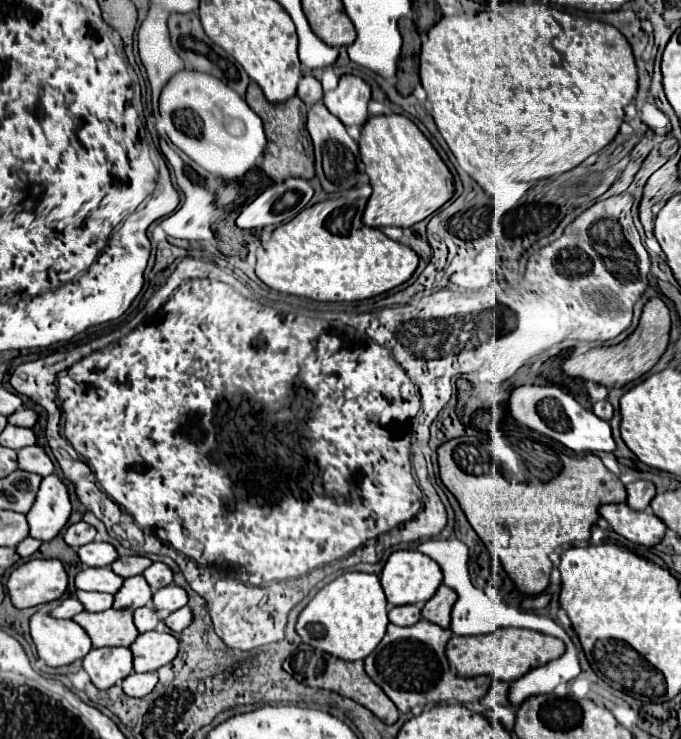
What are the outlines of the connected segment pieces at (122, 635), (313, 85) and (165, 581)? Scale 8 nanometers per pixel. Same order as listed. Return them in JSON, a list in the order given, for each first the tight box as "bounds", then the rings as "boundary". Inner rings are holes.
[{"bounds":[73,610,139,648],"boundary":[[[103,610],[99,614],[79,612],[73,616],[91,638],[93,648],[111,648],[111,646],[131,646],[131,640],[139,634],[133,624],[133,610]]]},{"bounds":[297,74,323,106],"boundary":[[[311,74],[307,76],[301,76],[299,80],[299,86],[297,86],[297,96],[307,104],[307,106],[313,106],[317,104],[321,98],[323,98],[323,90],[321,90],[321,82],[317,78],[313,78]]]},{"bounds":[143,562,173,590],"boundary":[[[153,562],[145,572],[143,578],[151,586],[151,590],[159,590],[163,586],[169,586],[173,582],[173,572],[163,562]]]}]

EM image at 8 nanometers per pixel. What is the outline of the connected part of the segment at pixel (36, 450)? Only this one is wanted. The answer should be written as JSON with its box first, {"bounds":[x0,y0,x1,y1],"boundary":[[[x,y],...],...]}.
{"bounds":[17,446,55,476],"boundary":[[[27,446],[23,450],[17,452],[17,460],[19,460],[19,468],[31,474],[39,474],[39,476],[49,476],[53,474],[55,466],[51,462],[51,458],[43,452],[41,446]]]}

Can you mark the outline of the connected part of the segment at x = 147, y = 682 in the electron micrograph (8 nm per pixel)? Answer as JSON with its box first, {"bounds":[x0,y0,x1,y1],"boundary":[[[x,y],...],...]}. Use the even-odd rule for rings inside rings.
{"bounds":[123,672,157,698],"boundary":[[[145,672],[145,674],[129,674],[125,680],[123,680],[123,692],[131,698],[143,698],[147,696],[157,684],[157,674],[155,672]]]}

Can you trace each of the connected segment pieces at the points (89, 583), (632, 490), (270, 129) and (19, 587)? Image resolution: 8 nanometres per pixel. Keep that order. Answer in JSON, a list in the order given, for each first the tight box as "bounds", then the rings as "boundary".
[{"bounds":[75,568,123,594],"boundary":[[[81,568],[75,576],[75,588],[87,590],[87,592],[107,592],[115,594],[119,586],[123,584],[123,578],[113,576],[111,568]]]},{"bounds":[625,480,655,510],"boundary":[[[637,480],[625,486],[627,488],[627,506],[633,510],[643,510],[655,496],[655,484],[649,480]]]},{"bounds":[247,82,315,182],"boundary":[[[251,82],[247,88],[247,104],[253,108],[253,112],[257,112],[265,124],[265,134],[267,134],[267,148],[265,148],[265,156],[263,156],[263,164],[261,170],[273,180],[273,182],[283,182],[291,176],[303,178],[303,180],[311,180],[315,176],[315,166],[313,166],[313,156],[309,156],[311,152],[311,140],[309,134],[305,130],[305,114],[307,108],[305,104],[293,96],[287,102],[281,104],[271,104],[261,88]]]},{"bounds":[5,560,67,610],"boundary":[[[27,560],[11,572],[5,590],[19,610],[35,608],[63,596],[67,572],[59,560]]]}]

